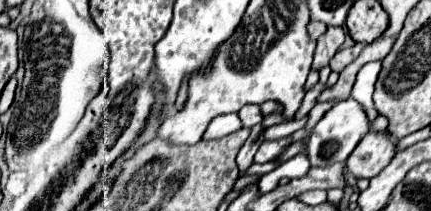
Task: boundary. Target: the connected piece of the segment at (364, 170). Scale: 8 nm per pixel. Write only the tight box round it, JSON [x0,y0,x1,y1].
[346,131,396,179]

